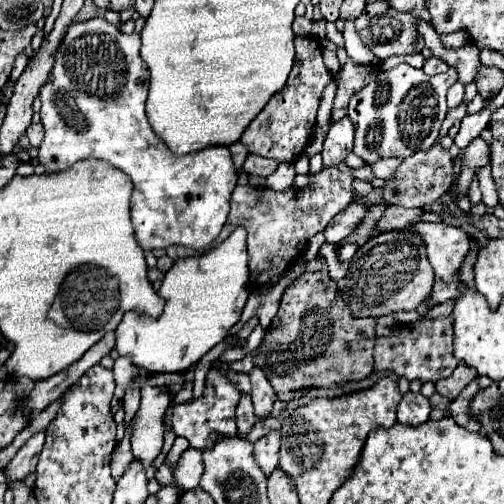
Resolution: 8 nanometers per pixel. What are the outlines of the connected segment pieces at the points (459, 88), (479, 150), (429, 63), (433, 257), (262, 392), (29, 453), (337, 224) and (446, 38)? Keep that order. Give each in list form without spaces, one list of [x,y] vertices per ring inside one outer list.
[[[457,81],[455,85],[451,85],[451,89],[447,93],[447,107],[449,109],[455,109],[455,107],[459,107],[463,103],[463,91],[465,91],[463,83]]]
[[[475,137],[465,149],[461,157],[461,175],[459,175],[459,189],[467,191],[475,169],[489,163],[489,147],[481,137]]]
[[[437,57],[425,59],[425,65],[423,65],[423,71],[425,71],[427,75],[437,75],[437,73],[443,73],[443,71],[447,71],[447,69],[449,69],[449,65],[447,65],[445,61],[437,59]]]
[[[419,221],[413,223],[409,227],[411,233],[419,235],[421,241],[425,243],[427,255],[429,255],[429,263],[435,271],[435,283],[433,283],[433,291],[431,291],[431,299],[435,303],[443,303],[449,299],[455,299],[455,279],[459,279],[459,267],[469,251],[469,235],[453,225],[447,223],[427,223],[427,221]]]
[[[253,367],[253,371],[249,373],[249,379],[251,379],[251,399],[253,399],[253,405],[255,405],[255,415],[265,417],[271,411],[271,407],[277,399],[275,391],[269,385],[261,367]]]
[[[39,431],[17,451],[17,455],[11,459],[11,463],[5,469],[5,475],[9,481],[25,479],[29,473],[35,471],[43,443],[45,443],[45,431]]]
[[[351,203],[345,211],[341,211],[339,215],[335,215],[331,219],[331,223],[325,227],[325,243],[333,243],[337,245],[339,241],[343,241],[357,225],[359,221],[365,217],[365,211],[369,209],[369,205],[365,203]]]
[[[455,31],[455,33],[441,35],[441,43],[443,43],[443,47],[447,47],[447,49],[459,49],[459,47],[463,47],[465,43],[469,43],[469,39],[467,39],[467,33],[465,33],[465,31]]]

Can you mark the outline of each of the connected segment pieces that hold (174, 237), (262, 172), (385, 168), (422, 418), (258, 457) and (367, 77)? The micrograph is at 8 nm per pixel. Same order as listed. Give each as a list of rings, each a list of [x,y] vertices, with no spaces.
[[[103,17],[69,25],[53,55],[55,61],[47,83],[39,91],[41,123],[45,127],[45,139],[39,145],[39,163],[45,167],[45,173],[59,173],[73,167],[77,161],[89,159],[99,159],[121,169],[133,181],[131,223],[143,251],[167,249],[169,245],[205,249],[221,233],[229,211],[231,191],[237,183],[231,153],[225,145],[209,145],[205,147],[205,153],[187,153],[179,157],[149,129],[145,117],[149,71],[139,57],[139,47],[141,37],[137,33],[121,33]]]
[[[247,155],[243,171],[247,175],[269,177],[275,171],[275,167],[277,167],[277,161],[273,161],[273,159],[265,159],[265,157],[259,157],[259,155]]]
[[[379,159],[377,163],[373,163],[373,173],[379,179],[391,179],[391,175],[397,171],[397,167],[401,165],[399,159]]]
[[[409,391],[399,401],[397,421],[407,423],[407,425],[419,425],[429,419],[429,411],[431,411],[431,405],[429,405],[427,397],[423,397],[421,393]]]
[[[271,431],[265,437],[261,437],[255,443],[255,451],[253,457],[257,461],[257,465],[269,475],[273,469],[277,469],[277,451],[281,445],[281,433],[279,431]]]
[[[347,59],[345,67],[341,69],[341,81],[337,87],[337,97],[335,97],[335,105],[333,105],[333,121],[341,119],[347,115],[347,105],[349,99],[361,91],[365,85],[369,85],[373,79],[377,77],[377,69],[375,67],[363,67],[353,63],[351,59]]]

